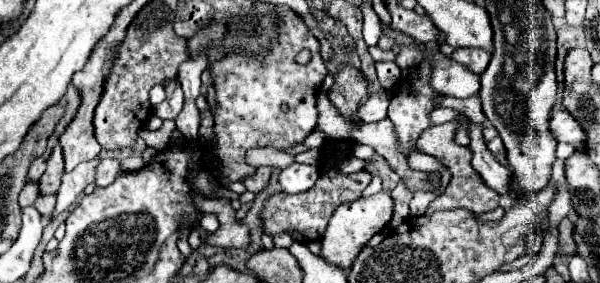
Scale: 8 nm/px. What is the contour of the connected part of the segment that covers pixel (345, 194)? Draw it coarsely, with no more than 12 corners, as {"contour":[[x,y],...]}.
{"contour":[[322,168],[314,188],[272,194],[262,230],[320,240],[334,210],[362,196],[370,172]]}

